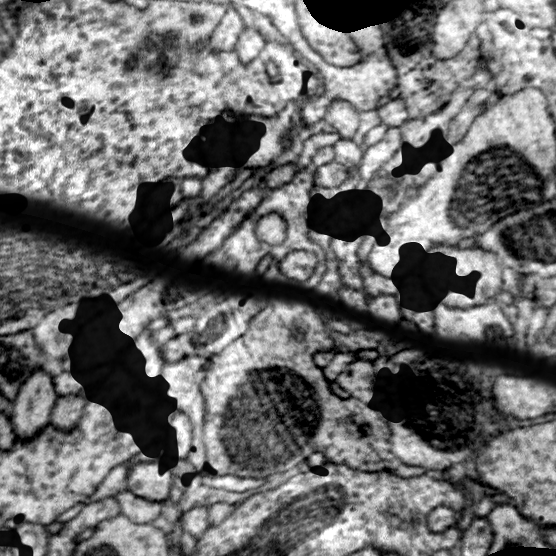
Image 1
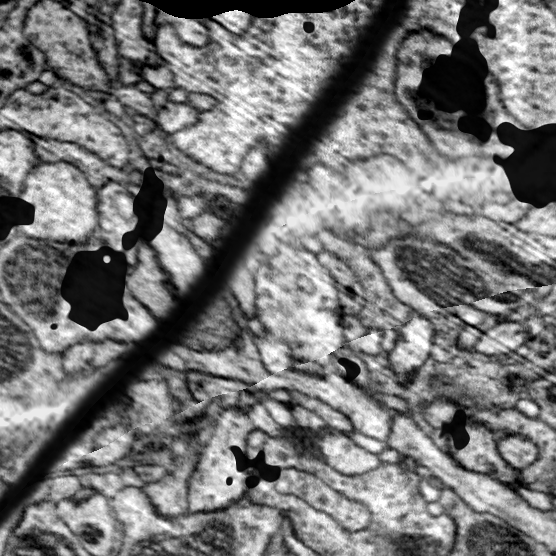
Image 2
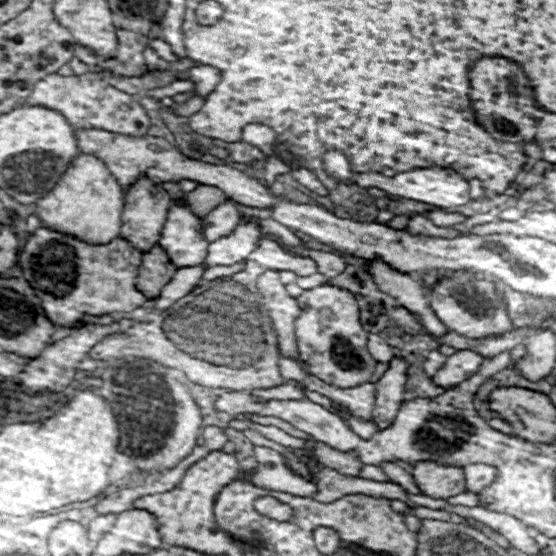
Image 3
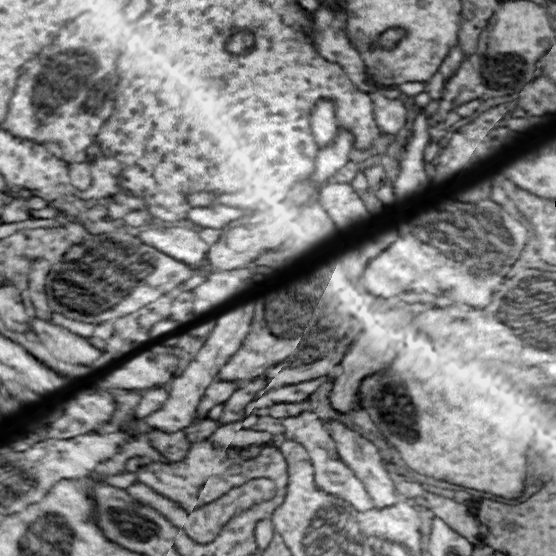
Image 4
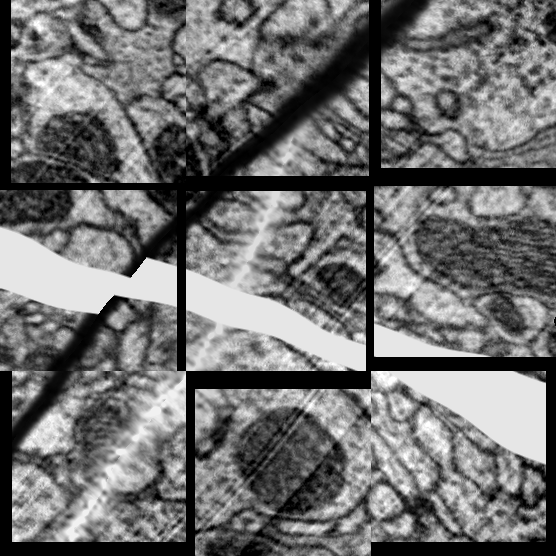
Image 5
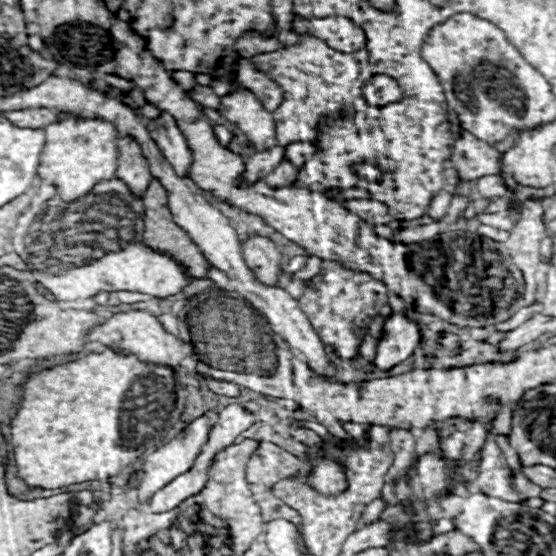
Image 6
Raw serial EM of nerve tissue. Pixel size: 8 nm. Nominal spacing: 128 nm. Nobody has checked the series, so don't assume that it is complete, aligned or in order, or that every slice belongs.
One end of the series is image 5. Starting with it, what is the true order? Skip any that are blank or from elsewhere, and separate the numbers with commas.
5, 1, 3, 2, 4, 6

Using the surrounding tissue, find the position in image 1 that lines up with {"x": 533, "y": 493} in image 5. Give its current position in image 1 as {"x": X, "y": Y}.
{"x": 4, "y": 460}

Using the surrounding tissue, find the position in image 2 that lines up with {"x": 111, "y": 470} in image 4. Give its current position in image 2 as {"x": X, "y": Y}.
{"x": 456, "y": 500}

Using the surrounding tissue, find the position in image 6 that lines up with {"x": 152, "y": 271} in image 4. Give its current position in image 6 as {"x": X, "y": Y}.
{"x": 416, "y": 272}

